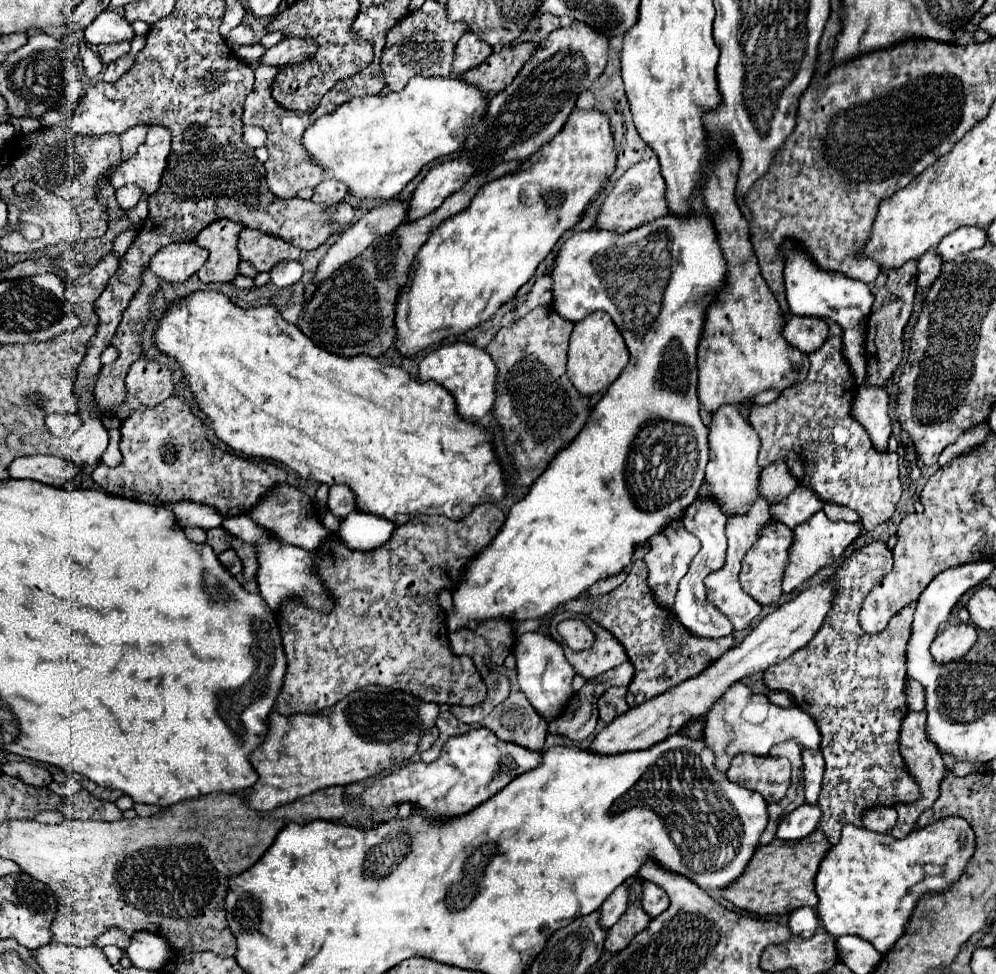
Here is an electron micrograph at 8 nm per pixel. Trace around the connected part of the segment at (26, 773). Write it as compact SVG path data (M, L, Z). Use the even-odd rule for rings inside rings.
M7 762L3 764L3 772L31 786L49 786L51 784L51 774L33 762Z

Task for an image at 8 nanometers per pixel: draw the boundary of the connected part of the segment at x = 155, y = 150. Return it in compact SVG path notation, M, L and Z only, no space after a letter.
M155 126L149 128L145 142L137 148L137 154L125 162L121 162L115 172L111 172L111 186L117 190L129 182L139 184L147 196L157 192L167 156L171 152L171 134L167 128Z

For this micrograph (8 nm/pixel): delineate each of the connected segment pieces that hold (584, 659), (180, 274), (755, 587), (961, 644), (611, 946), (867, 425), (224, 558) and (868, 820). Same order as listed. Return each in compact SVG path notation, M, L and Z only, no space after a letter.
M593 622L593 634L595 634L595 642L589 650L575 652L565 646L565 656L567 656L569 664L585 680L597 678L599 674L603 674L627 660L625 648L611 636L611 632L607 632L605 628L599 628L599 624Z
M195 242L167 244L149 262L149 268L167 282L185 282L207 260L209 252Z
M771 520L761 528L757 542L749 548L749 552L743 558L743 574L739 574L741 588L763 606L775 604L781 598L781 580L783 580L783 570L787 566L791 544L793 544L791 528L787 528L777 520Z
M951 624L931 644L931 656L937 664L961 660L977 640L977 630L971 624Z
M633 880L633 882L629 882L629 904L627 904L627 910L623 912L619 922L607 930L605 950L609 950L609 952L623 950L633 940L633 936L637 932L647 928L649 920L651 918L641 908L641 882Z
M861 386L851 404L851 416L867 430L875 450L887 450L891 436L889 396L883 388Z
M233 548L225 550L223 554L219 554L219 560L221 560L221 564L223 564L233 576L237 576L237 574L243 570L243 564L241 564L241 560L239 560L239 556L235 554Z
M871 808L863 816L863 828L885 834L889 832L897 822L897 812L893 808Z

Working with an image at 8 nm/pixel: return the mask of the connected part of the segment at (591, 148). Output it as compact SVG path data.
M575 108L575 112L571 112L571 116L567 118L563 130L551 142L543 144L543 148L539 148L535 154L531 154L527 160L523 160L521 166L513 174L505 174L505 176L501 176L497 180L491 180L491 182L483 184L479 188L479 192L475 194L475 198L471 200L471 204L463 212L451 216L451 220L445 220L443 224L439 224L439 228L435 228L435 232L431 232L431 236L427 238L427 242L423 244L423 248L417 252L415 264L411 266L411 278L407 280L407 288L403 288L403 292L399 294L399 300L397 300L397 314L395 314L397 342L395 342L395 348L401 354L411 356L411 354L421 352L427 346L433 346L433 344L443 342L447 336L459 336L459 334L475 328L481 322L481 312L483 310L487 310L487 320L489 320L495 314L495 310L501 306L501 302L511 300L515 296L515 292L535 274L539 262L551 252L551 248L557 244L557 240L561 238L561 234L567 232L569 228L573 228L581 220L585 208L595 200L595 196L603 188L603 182L609 180L609 176L613 174L615 162L617 162L617 154L613 150L613 134L611 134L609 116L603 114L603 112L599 112L599 110L577 110Z

